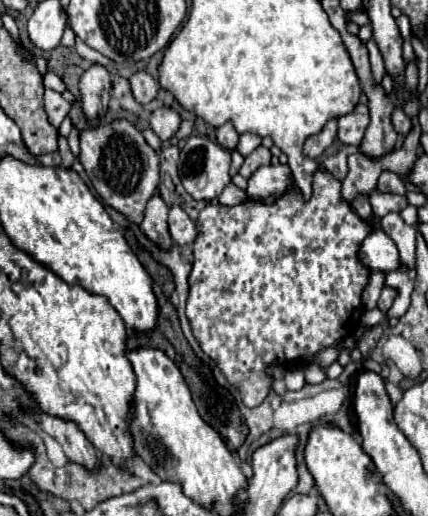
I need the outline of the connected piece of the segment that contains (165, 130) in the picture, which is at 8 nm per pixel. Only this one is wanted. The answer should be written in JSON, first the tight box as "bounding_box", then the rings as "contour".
{"bounding_box":[150,107,180,141],"contour":[[[158,107],[152,117],[150,117],[150,127],[152,131],[162,139],[162,141],[168,141],[170,137],[174,137],[174,133],[178,131],[180,127],[180,113],[176,109],[170,109],[170,107]]]}

